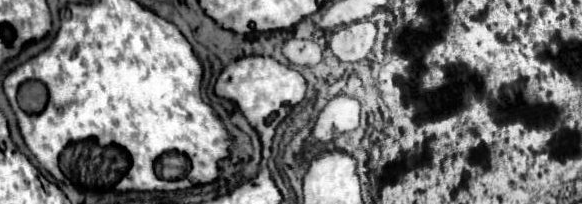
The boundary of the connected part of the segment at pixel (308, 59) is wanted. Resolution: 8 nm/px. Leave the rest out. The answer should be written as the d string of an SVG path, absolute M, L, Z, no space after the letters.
M290 38L286 44L284 44L284 50L282 54L292 62L292 64L298 64L298 66L314 66L322 60L322 52L318 48L318 44L310 42L310 40L296 40L296 38Z

